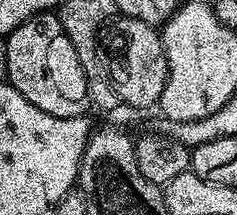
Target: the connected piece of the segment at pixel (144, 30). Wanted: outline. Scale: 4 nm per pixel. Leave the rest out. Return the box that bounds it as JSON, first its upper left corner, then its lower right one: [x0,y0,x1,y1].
[102,16,168,110]

